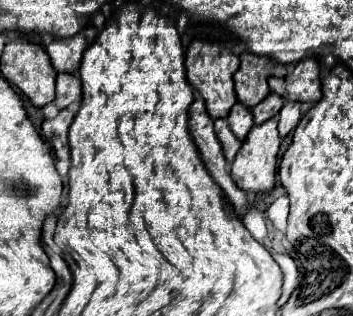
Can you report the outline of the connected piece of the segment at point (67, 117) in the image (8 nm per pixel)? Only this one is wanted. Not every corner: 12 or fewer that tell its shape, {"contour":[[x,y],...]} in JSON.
{"contour":[[63,108],[43,122],[43,136],[57,158],[69,158],[73,110]]}

